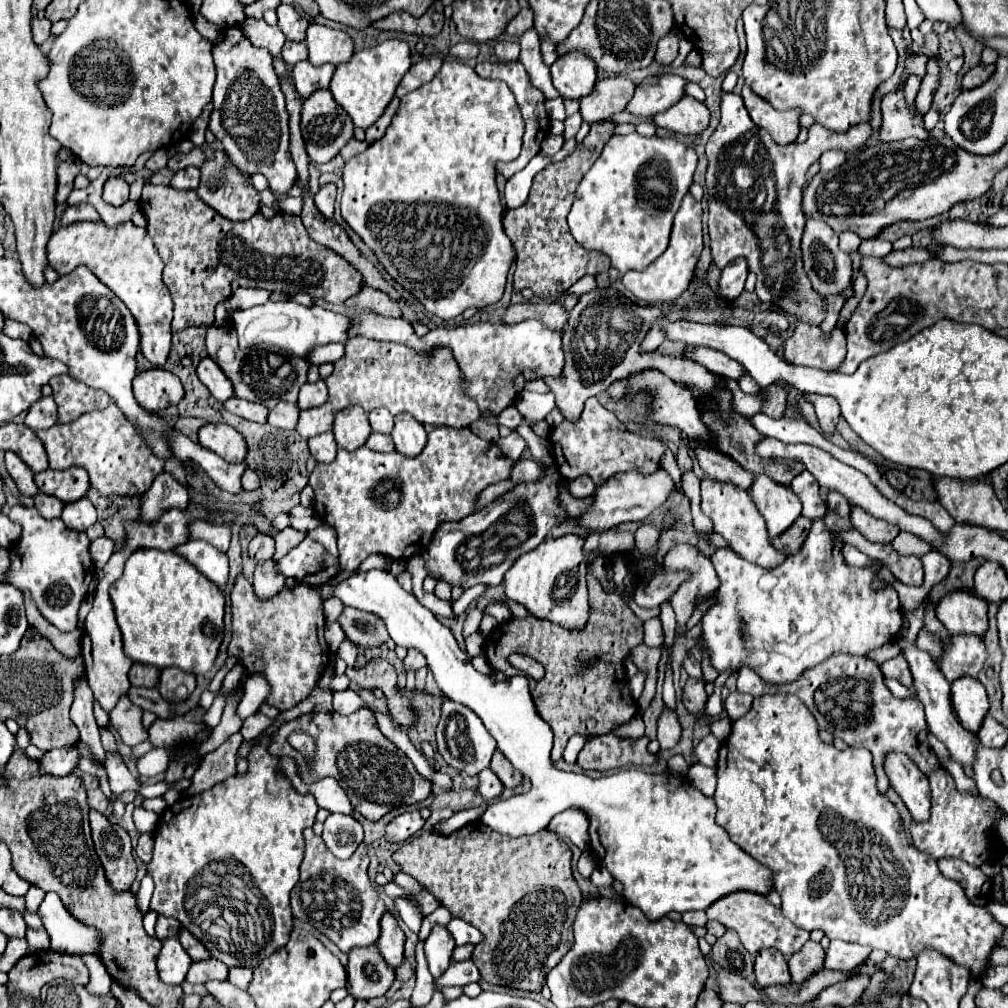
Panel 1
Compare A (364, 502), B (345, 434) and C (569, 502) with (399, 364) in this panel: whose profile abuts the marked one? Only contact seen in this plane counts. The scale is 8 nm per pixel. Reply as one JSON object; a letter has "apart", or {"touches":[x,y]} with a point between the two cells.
{"A":{"touches":[451,426]},"B":{"touches":[335,416]},"C":"apart"}

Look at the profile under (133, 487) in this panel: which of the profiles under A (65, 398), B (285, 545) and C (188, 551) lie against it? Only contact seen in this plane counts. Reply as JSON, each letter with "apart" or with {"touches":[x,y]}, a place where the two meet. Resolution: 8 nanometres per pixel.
{"A":{"touches":[83,414]},"B":"apart","C":"apart"}

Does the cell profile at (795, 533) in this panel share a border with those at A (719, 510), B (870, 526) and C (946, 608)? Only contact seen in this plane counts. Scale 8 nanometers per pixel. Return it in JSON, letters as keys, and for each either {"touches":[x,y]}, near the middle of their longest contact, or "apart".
{"A":{"touches":[776,549]},"B":"apart","C":"apart"}

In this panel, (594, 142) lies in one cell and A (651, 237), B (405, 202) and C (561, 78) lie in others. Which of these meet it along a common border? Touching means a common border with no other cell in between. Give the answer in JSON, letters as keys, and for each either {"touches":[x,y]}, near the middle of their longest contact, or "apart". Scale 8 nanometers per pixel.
{"A":{"touches":[572,203]},"B":{"touches":[507,236]},"C":"apart"}

